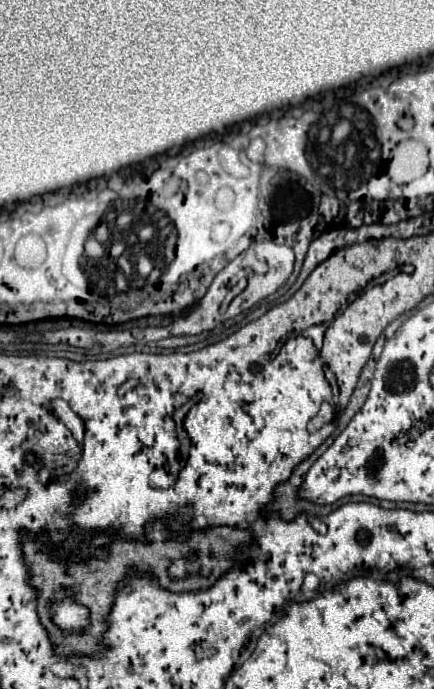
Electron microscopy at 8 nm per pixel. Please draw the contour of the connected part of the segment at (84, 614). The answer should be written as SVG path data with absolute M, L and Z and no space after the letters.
M63 600L63 602L53 602L51 608L55 610L55 624L61 628L69 630L83 630L89 624L89 612L87 608L79 606L75 600Z

